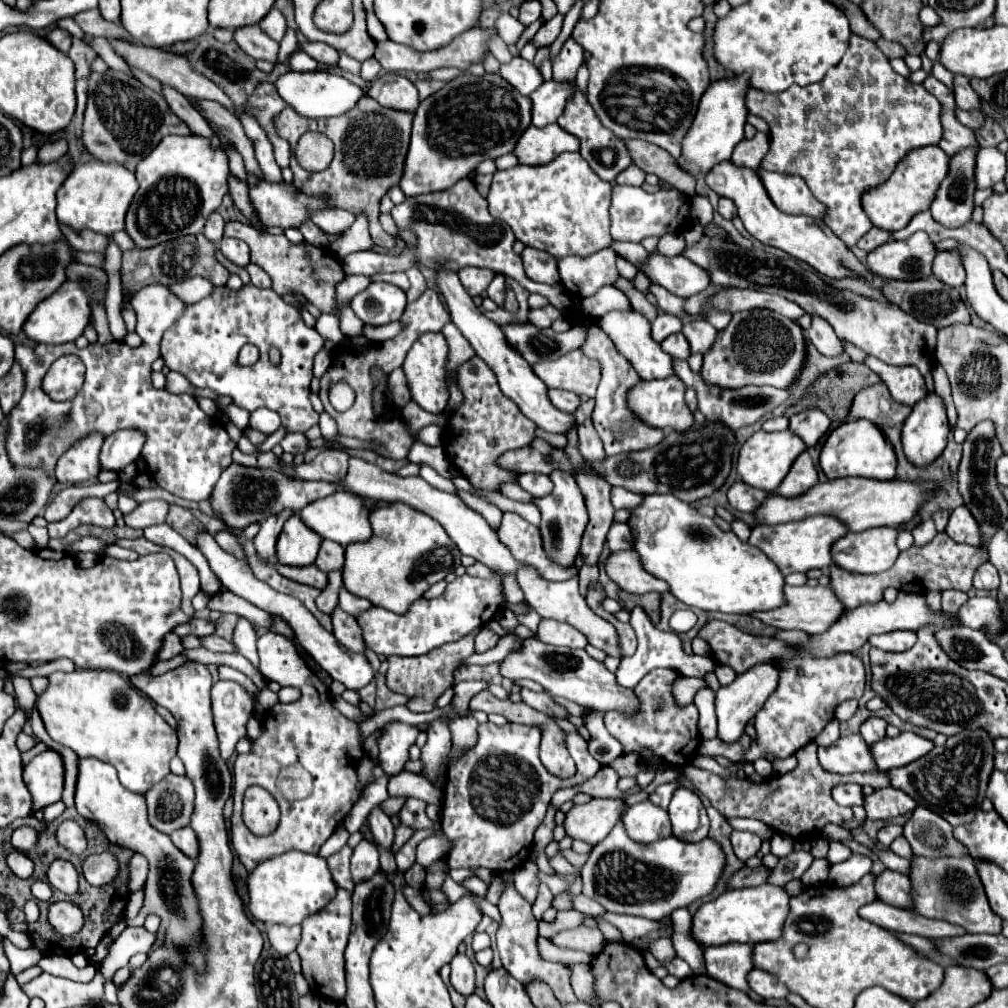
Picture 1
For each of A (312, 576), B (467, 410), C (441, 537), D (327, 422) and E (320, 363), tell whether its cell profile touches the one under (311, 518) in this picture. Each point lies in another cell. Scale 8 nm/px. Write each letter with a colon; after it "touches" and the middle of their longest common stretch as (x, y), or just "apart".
A: apart
B: apart
C: touches (371, 528)
D: apart
E: apart

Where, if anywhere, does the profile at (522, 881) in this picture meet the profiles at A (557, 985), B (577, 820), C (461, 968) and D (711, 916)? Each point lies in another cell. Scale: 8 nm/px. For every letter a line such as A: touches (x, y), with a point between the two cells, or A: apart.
A: touches (518, 892)
B: apart
C: apart
D: apart

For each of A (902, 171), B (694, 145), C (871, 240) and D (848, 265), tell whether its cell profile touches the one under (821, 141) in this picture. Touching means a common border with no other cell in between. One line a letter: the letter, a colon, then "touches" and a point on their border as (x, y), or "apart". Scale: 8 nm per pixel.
A: touches (885, 180)
B: touches (745, 101)
C: touches (864, 234)
D: touches (835, 234)

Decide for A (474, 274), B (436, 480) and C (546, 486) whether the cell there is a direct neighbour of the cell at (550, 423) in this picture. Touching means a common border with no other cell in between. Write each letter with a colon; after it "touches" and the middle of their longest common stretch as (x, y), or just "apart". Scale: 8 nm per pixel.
A: touches (463, 285)
B: apart
C: apart

